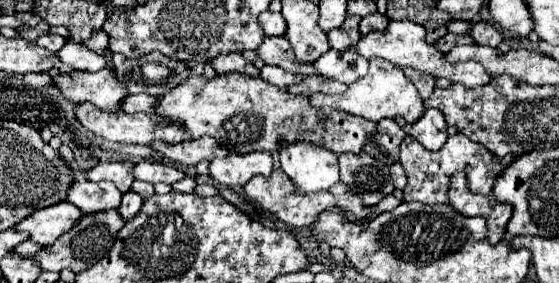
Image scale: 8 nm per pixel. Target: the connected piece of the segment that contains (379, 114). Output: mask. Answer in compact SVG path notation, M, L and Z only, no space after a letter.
M371 59L369 61L369 73L365 77L361 77L359 81L351 83L343 95L315 93L309 97L309 101L311 101L311 107L345 111L345 113L359 115L359 117L375 121L375 123L385 119L385 117L393 119L397 115L403 117L407 123L415 123L425 111L423 99L419 97L413 83L403 75L403 71L399 67L395 67L391 61L383 61L383 59Z

